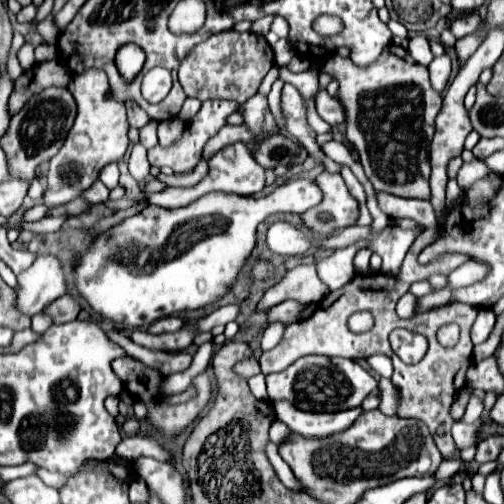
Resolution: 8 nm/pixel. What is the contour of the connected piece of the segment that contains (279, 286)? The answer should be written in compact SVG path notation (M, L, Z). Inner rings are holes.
M315 264L311 266L297 266L293 270L289 270L275 286L271 286L263 298L257 304L257 312L269 310L271 306L283 302L283 300L297 300L303 304L309 302L319 302L327 296L327 288L323 286L323 282L319 280L317 272L315 272Z

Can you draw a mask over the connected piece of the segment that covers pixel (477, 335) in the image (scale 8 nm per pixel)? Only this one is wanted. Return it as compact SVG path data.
M481 308L477 314L477 320L471 328L471 340L474 345L485 342L495 326L495 314L491 308Z

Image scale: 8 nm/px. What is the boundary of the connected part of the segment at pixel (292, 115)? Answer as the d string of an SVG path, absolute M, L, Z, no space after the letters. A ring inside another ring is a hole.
M285 84L281 90L281 114L285 118L285 130L307 148L311 158L323 164L327 172L341 172L341 164L335 164L331 158L327 158L319 144L315 144L315 132L309 128L305 116L305 102L293 84Z

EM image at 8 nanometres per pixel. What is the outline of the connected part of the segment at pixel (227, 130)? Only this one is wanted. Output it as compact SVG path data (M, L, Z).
M243 124L241 126L225 126L221 128L215 136L209 138L209 142L205 144L205 158L209 158L213 152L233 144L233 142L251 142L253 140L253 132L249 132Z

